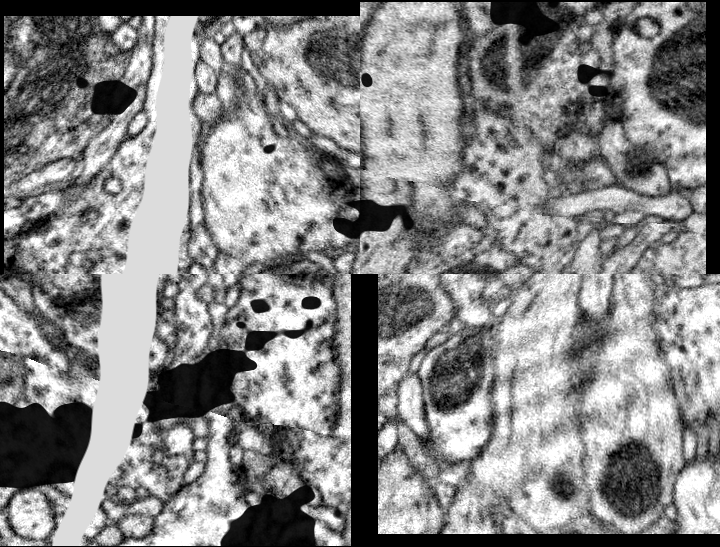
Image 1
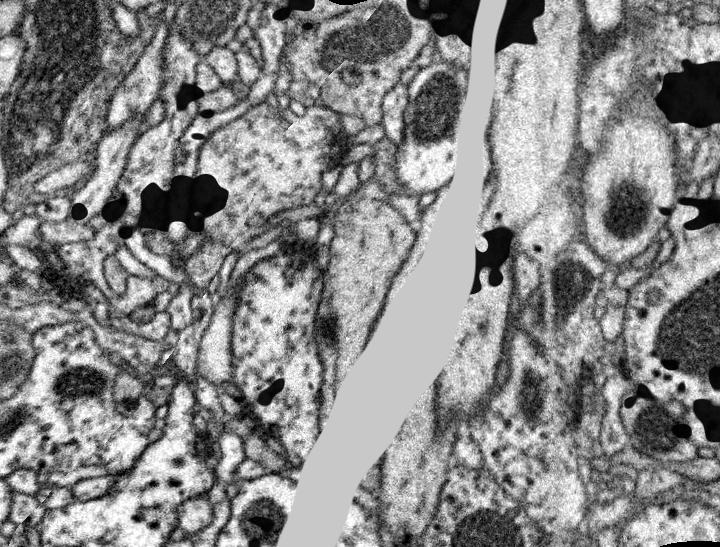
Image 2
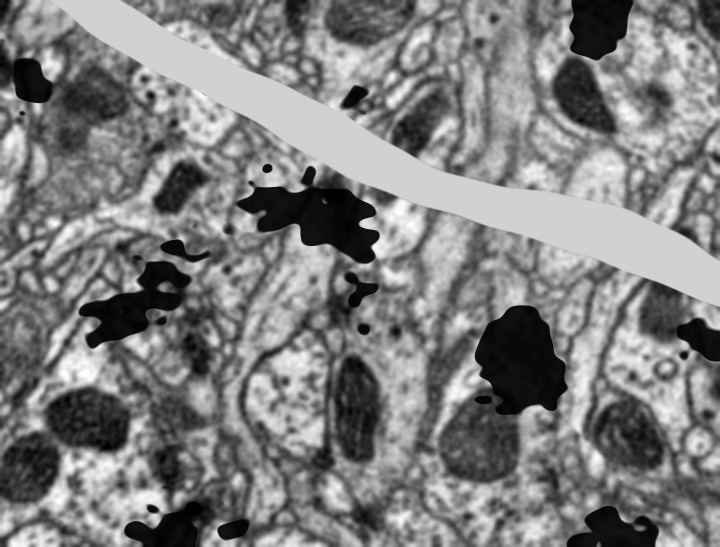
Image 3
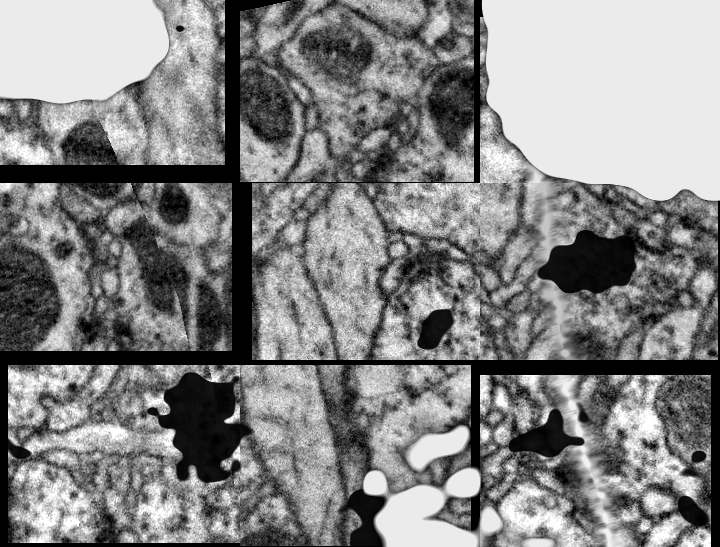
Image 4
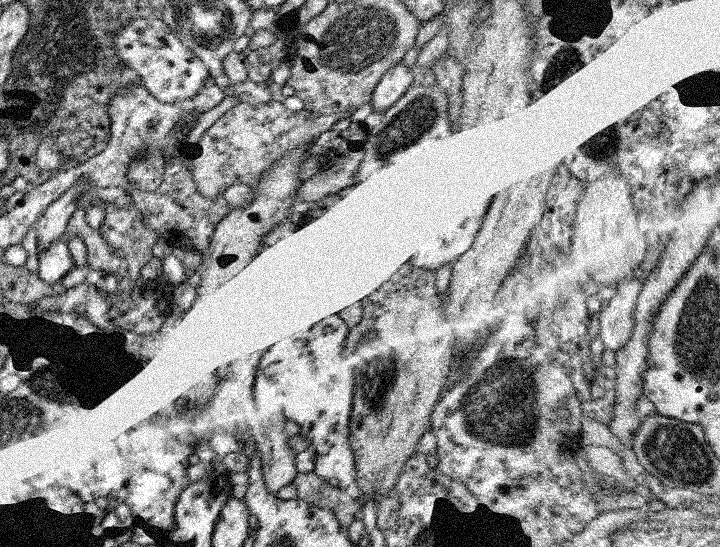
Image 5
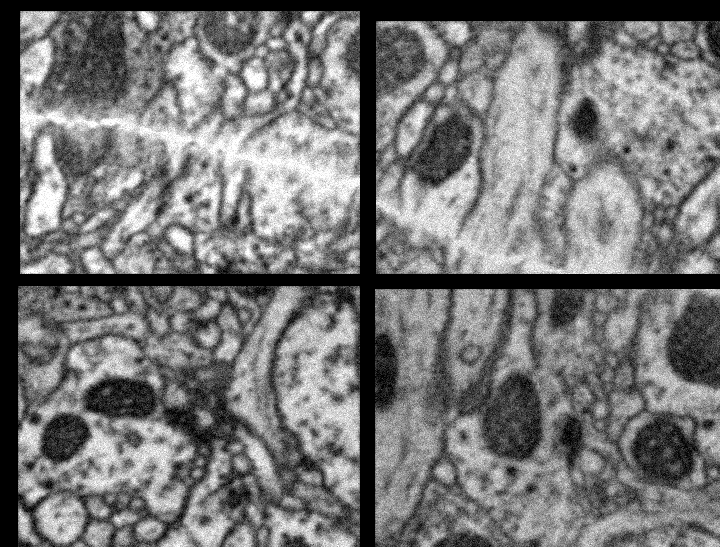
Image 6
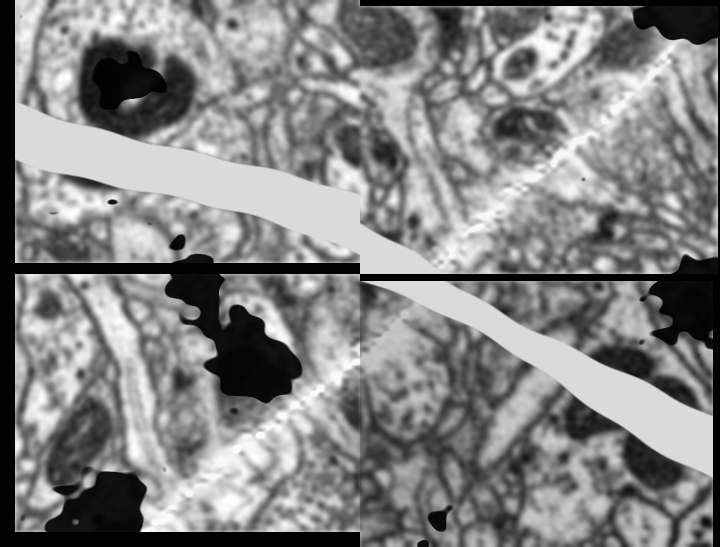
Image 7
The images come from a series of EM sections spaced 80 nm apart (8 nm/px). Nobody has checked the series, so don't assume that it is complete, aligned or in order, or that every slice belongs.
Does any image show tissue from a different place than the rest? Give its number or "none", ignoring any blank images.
none

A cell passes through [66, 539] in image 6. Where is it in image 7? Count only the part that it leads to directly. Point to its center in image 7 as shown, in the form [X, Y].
[648, 532]

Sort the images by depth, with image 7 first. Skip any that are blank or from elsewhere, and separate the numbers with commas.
7, 3, 5, 6, 2, 1, 4

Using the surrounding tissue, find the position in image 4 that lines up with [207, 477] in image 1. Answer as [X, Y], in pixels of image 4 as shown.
[535, 484]

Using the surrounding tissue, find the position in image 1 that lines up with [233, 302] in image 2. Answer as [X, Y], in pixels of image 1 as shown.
[235, 315]

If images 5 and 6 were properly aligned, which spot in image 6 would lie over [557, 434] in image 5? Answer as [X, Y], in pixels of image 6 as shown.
[557, 442]

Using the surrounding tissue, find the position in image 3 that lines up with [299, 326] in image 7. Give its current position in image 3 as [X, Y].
[429, 377]

